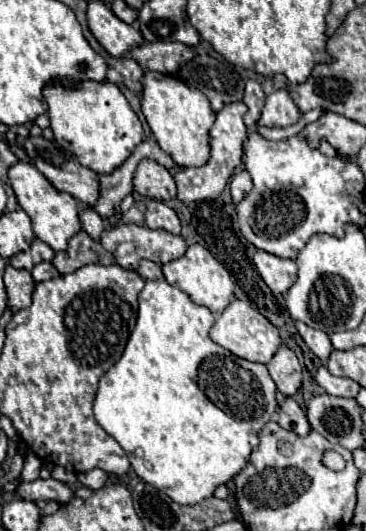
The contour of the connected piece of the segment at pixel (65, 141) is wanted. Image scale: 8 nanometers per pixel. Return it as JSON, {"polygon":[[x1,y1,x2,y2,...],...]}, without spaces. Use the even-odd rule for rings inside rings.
{"polygon":[[52,80,44,86,42,94,48,104,48,118,54,140,72,152,82,166,98,174,110,174,114,168,118,168,144,138,142,124,130,108,128,100,118,90,118,86,106,80,82,80,74,88]]}

